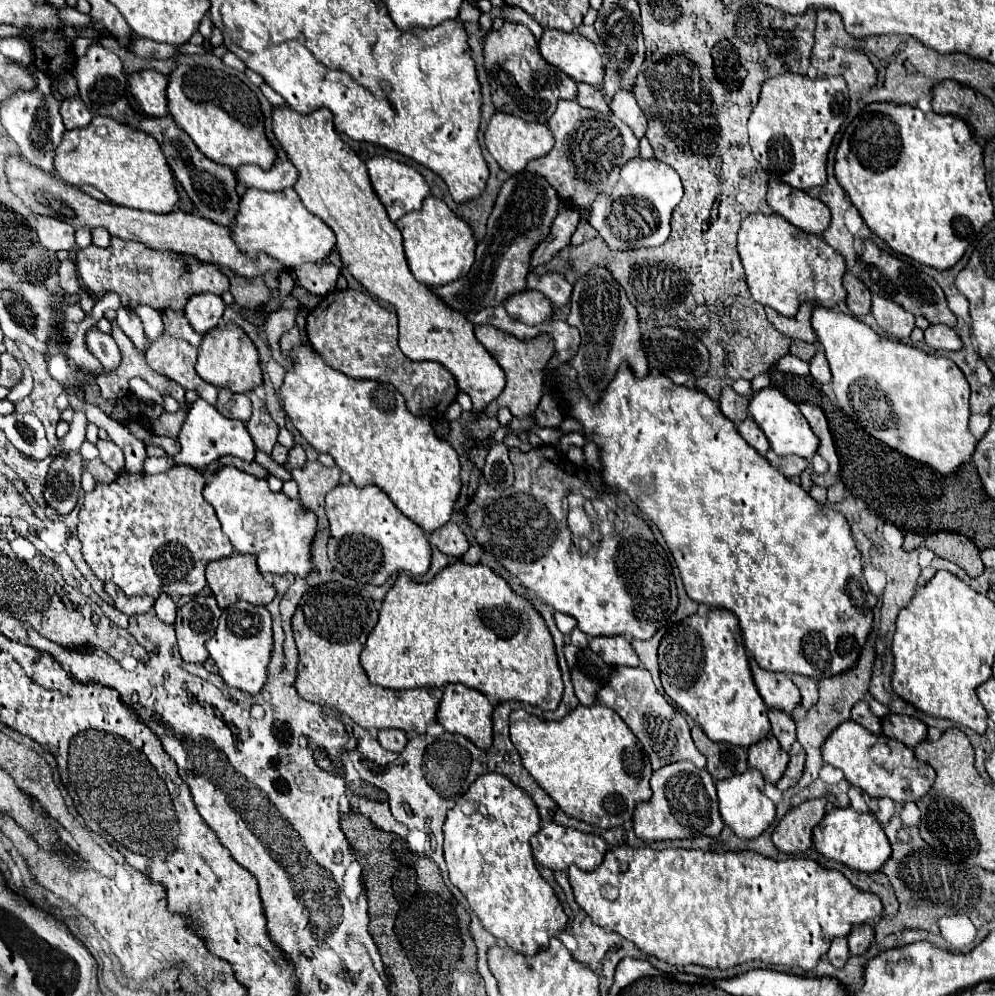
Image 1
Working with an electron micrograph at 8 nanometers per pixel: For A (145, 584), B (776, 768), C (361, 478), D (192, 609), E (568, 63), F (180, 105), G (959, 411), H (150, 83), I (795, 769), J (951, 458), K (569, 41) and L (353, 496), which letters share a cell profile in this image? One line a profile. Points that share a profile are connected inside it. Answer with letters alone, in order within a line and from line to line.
A
B
C
D
E K
F
G J
H
I
L

